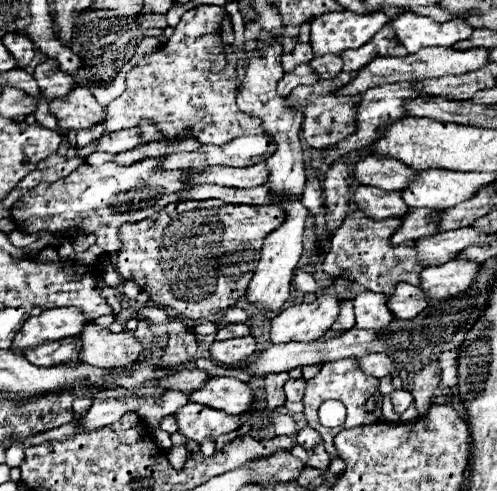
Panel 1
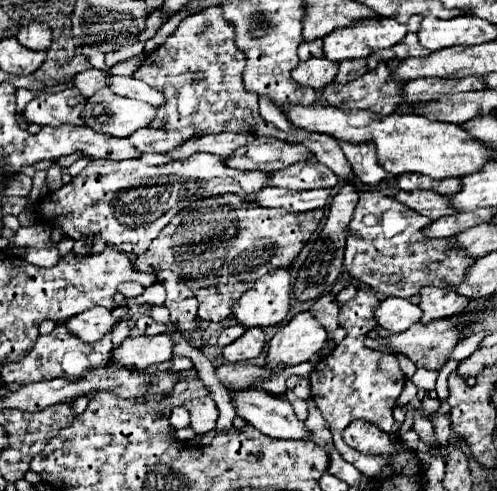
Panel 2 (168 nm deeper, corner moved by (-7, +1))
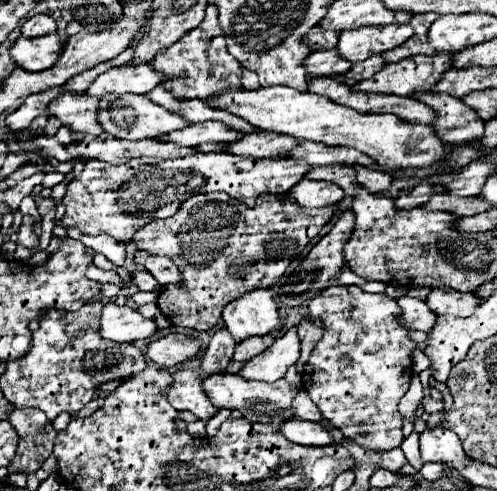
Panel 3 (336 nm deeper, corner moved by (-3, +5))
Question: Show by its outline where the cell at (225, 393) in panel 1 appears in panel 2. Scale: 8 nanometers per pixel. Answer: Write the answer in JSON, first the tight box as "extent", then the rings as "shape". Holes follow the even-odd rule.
{"extent":[231,389,309,439],"shape":[[[241,389],[231,399],[237,417],[251,423],[263,435],[279,439],[307,439],[309,431],[303,421],[293,413],[293,407],[279,395],[267,395],[267,391]]]}

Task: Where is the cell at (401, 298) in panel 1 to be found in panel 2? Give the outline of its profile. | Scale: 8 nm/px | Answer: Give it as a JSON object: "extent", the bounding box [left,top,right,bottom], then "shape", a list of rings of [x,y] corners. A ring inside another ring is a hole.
{"extent":[419,287,469,323],"shape":[[[423,287],[419,291],[419,297],[421,297],[419,307],[423,311],[423,317],[421,317],[423,323],[429,323],[433,319],[443,319],[443,317],[457,315],[457,313],[465,311],[467,301],[469,301],[467,297],[457,295],[451,287],[445,287],[445,289]]]}

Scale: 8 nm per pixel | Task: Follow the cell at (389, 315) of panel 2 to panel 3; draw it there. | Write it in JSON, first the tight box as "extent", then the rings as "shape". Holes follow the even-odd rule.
{"extent":[397,297,437,331],"shape":[[[401,297],[397,299],[403,315],[401,321],[405,327],[413,327],[419,331],[431,331],[431,327],[435,325],[437,315],[427,307],[427,301],[423,299],[415,299],[415,297]]]}

